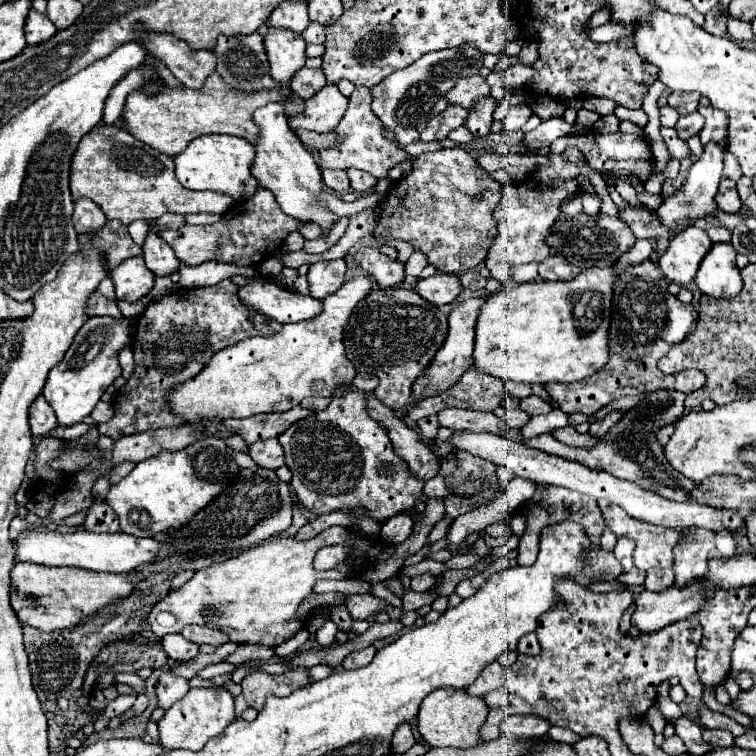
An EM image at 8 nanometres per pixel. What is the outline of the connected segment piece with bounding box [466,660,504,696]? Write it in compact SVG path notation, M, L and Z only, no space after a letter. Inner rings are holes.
M498 660L496 662L490 662L488 666L482 668L482 672L476 678L476 682L472 682L466 688L466 692L472 694L472 696L484 696L486 692L490 692L490 690L494 690L494 688L500 686L502 672L504 672L504 668L502 668L502 664Z

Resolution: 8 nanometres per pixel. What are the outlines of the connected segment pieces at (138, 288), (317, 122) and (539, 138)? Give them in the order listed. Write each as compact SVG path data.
M134 256L118 264L114 270L110 270L110 278L114 280L116 298L126 302L140 300L154 286L154 274L146 268L142 256Z
M326 84L312 98L304 100L304 110L300 114L288 116L288 124L294 132L330 132L338 126L348 108L348 98L340 94L334 84Z
M552 118L542 122L536 130L526 132L524 134L524 144L532 144L532 142L546 142L552 144L556 138L566 136L570 132L570 124L564 122L564 118Z

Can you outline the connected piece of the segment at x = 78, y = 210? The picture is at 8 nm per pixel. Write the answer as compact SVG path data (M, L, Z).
M78 198L74 202L72 222L78 232L98 232L106 224L106 216L90 198Z

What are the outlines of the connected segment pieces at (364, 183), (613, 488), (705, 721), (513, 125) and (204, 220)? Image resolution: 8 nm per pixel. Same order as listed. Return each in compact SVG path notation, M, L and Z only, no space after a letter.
M348 170L348 178L350 178L350 186L358 192L364 192L364 190L370 190L376 186L376 178L372 178L372 174L368 172L362 172L362 170Z
M456 430L456 432L452 432L448 442L452 444L454 450L472 452L474 456L490 460L496 466L502 464L502 466L510 468L516 476L530 478L530 480L534 480L538 484L562 486L562 488L586 494L586 496L590 496L594 500L604 498L604 500L616 502L620 508L626 510L628 516L632 516L636 520L644 520L648 524L668 526L668 528L676 528L676 530L684 530L688 526L702 526L702 528L710 528L710 530L720 530L720 528L736 530L736 528L742 526L742 518L736 512L730 512L730 510L722 510L720 512L720 510L712 510L712 506L696 506L696 502L678 504L678 502L662 498L656 492L644 490L644 488L640 488L640 486L636 486L636 484L632 484L628 480L618 480L618 478L614 478L612 474L608 474L604 470L588 470L588 466L584 466L580 462L572 462L572 460L560 458L560 456L554 456L554 454L548 454L548 452L542 452L542 450L528 448L524 444L518 444L518 442L514 442L510 438L504 438L504 436L498 436L498 434Z
M706 704L698 706L698 720L704 728L726 728L730 730L734 736L740 736L744 732L744 726L740 726L738 722L734 722L732 718L710 710Z
M514 104L514 106L510 106L510 112L508 112L506 120L504 120L504 130L506 132L520 130L528 122L530 116L532 116L530 104Z
M186 214L186 224L214 224L220 220L216 214Z

